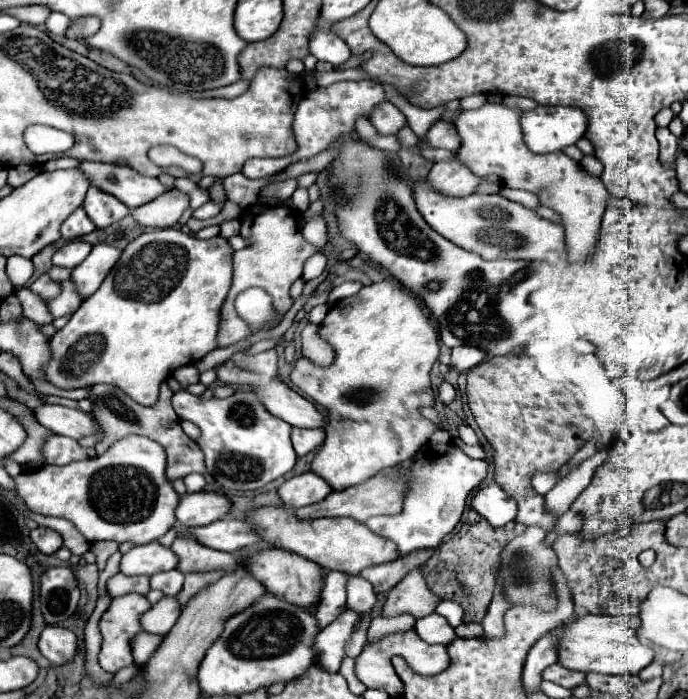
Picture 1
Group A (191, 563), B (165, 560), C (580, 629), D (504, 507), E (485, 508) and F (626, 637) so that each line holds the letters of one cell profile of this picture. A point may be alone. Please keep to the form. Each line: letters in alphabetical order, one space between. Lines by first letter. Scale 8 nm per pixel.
A
B
C F
D E

